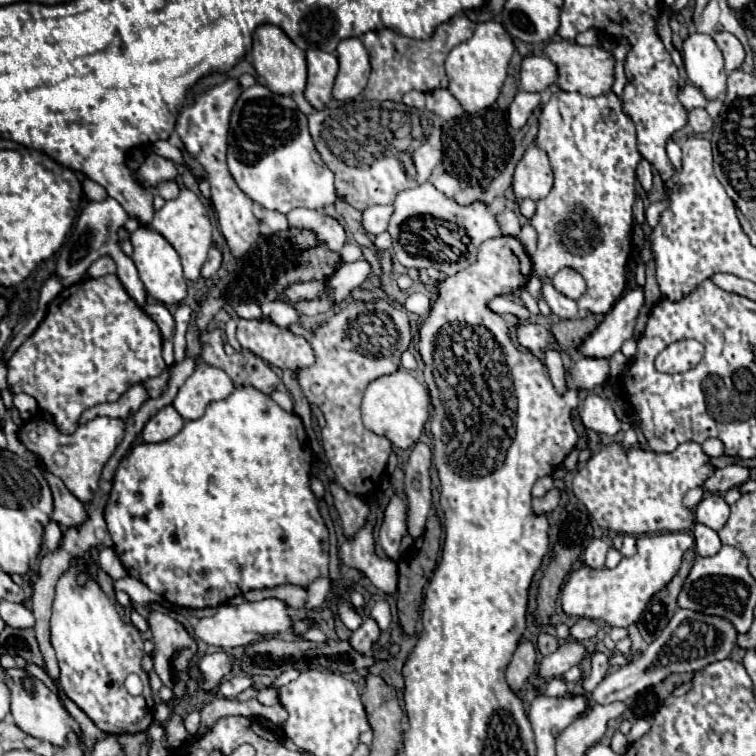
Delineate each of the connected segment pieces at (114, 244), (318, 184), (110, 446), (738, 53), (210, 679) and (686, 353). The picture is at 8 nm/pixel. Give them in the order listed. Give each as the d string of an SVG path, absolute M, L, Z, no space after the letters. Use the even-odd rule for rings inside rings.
M107 197L105 201L89 201L87 207L83 207L75 227L71 229L71 233L69 233L69 237L67 237L67 241L65 241L63 249L61 249L59 261L57 261L57 273L59 273L65 287L71 285L71 283L81 281L85 271L89 269L89 265L93 261L97 261L101 255L111 255L115 259L115 263L117 263L119 275L123 275L123 287L127 289L127 293L141 307L145 305L145 289L143 289L143 283L141 283L141 279L137 275L135 263L131 261L131 257L127 257L121 251L121 245L119 245L119 229L125 225L125 221L127 221L127 213L113 197Z
M253 85L241 93L237 105L231 115L229 127L229 149L227 149L227 165L229 171L239 185L239 189L255 203L265 209L289 213L291 209L305 207L305 209L323 209L337 201L335 185L333 185L333 171L323 163L321 155L315 149L311 133L307 129L307 117L299 111L297 103L291 95L275 95L265 85Z
M35 417L27 421L19 429L19 437L25 443L27 449L35 451L37 455L43 457L45 465L53 475L57 475L65 487L85 505L93 499L97 487L99 487L99 475L103 471L103 465L107 459L113 455L115 447L119 445L119 439L123 439L125 423L123 419L113 419L113 417L95 417L87 423L83 423L75 433L65 435L57 431L49 421L43 417Z
M715 33L713 39L717 41L717 45L723 51L725 71L731 73L735 69L741 69L741 65L745 61L745 49L743 49L741 41L735 35L731 35L731 33Z
M213 653L205 655L199 663L199 669L203 673L203 689L209 691L211 687L221 683L221 677L231 671L231 659L227 653Z
M687 339L687 341L677 341L669 347L665 347L657 359L655 359L655 369L661 373L681 373L693 369L703 357L703 345Z

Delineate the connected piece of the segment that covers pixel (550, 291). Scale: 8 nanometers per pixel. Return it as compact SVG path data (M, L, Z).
M543 283L543 295L547 305L553 309L553 313L561 319L571 319L571 317L579 317L577 313L577 303L565 295L561 295L551 283Z

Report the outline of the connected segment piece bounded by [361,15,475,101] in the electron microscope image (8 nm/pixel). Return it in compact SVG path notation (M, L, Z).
M455 15L453 19L441 23L435 33L425 39L425 41L415 41L409 37L403 37L391 29L381 29L381 31L369 31L361 37L361 41L365 41L365 47L369 51L369 59L371 59L371 77L369 83L363 91L365 99L389 99L389 101L401 101L401 97L411 91L433 91L433 89L445 89L449 85L447 73L445 73L445 57L447 53L467 41L473 35L475 23L469 21L465 15Z

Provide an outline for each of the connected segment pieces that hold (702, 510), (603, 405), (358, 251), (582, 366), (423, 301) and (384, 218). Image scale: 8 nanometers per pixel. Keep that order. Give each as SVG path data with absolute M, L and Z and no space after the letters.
M709 493L695 509L695 521L719 531L729 519L729 505L719 493Z
M587 395L581 407L583 407L581 419L587 429L593 429L601 435L611 435L611 437L621 431L621 421L617 419L615 411L599 395Z
M346 244L341 250L341 258L344 263L351 263L362 259L363 252L359 245L355 244Z
M581 357L571 369L571 377L579 389L595 389L609 377L609 359Z
M413 293L413 295L407 297L407 301L403 303L403 307L407 311L419 315L419 317L425 317L429 313L429 309L431 309L431 301L423 293Z
M375 205L363 211L363 227L369 235L379 235L387 231L387 223L391 219L393 205Z

